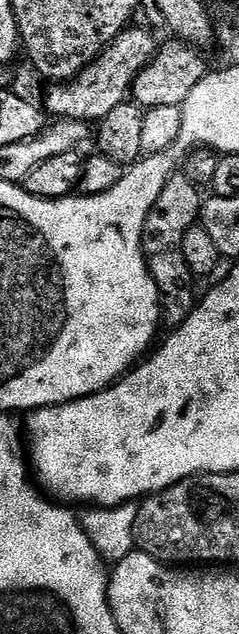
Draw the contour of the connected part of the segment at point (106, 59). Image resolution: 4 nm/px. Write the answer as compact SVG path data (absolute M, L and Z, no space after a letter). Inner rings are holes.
M135 26L123 30L89 66L85 66L81 74L76 74L69 81L49 85L46 110L53 119L69 118L98 124L110 116L118 104L129 101L138 72L152 63L158 49L158 41L150 31L144 26Z

